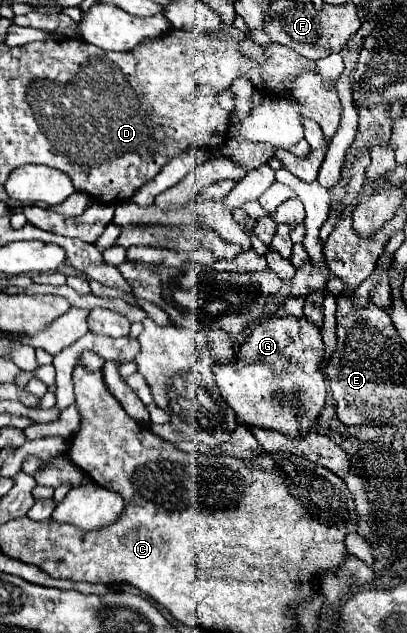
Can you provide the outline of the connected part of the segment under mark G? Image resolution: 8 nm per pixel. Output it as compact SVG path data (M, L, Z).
M268 316L246 328L246 338L236 352L236 360L214 368L214 382L218 384L222 398L234 408L240 424L264 426L270 430L280 430L282 434L288 434L288 438L300 438L306 430L310 430L312 422L324 408L326 378L322 372L322 360L324 342L320 328L312 320L306 316Z

